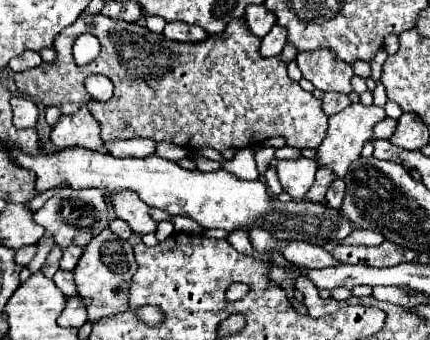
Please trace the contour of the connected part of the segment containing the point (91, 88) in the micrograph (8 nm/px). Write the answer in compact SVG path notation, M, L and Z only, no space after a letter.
M89 76L87 80L85 80L85 88L87 88L87 92L89 92L89 96L91 98L111 98L111 94L113 94L113 82L109 80L109 78L105 78L105 76Z

